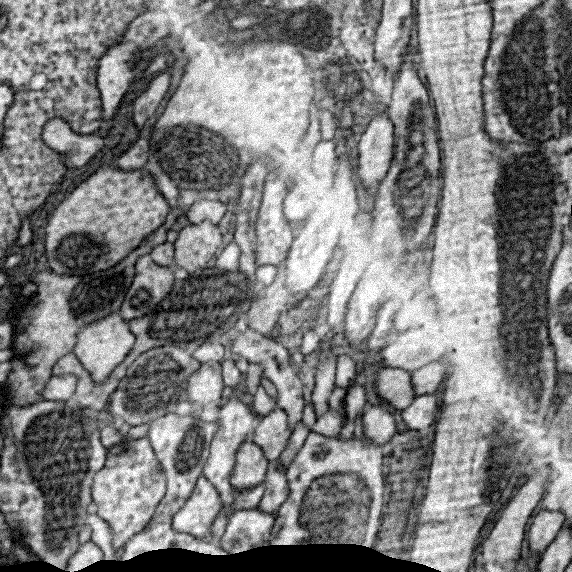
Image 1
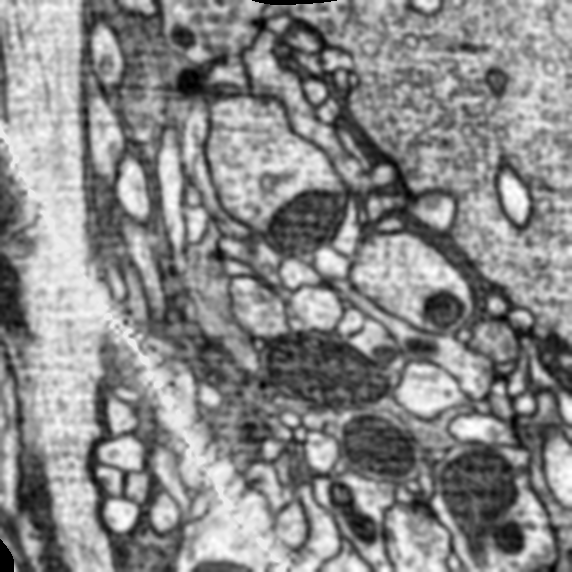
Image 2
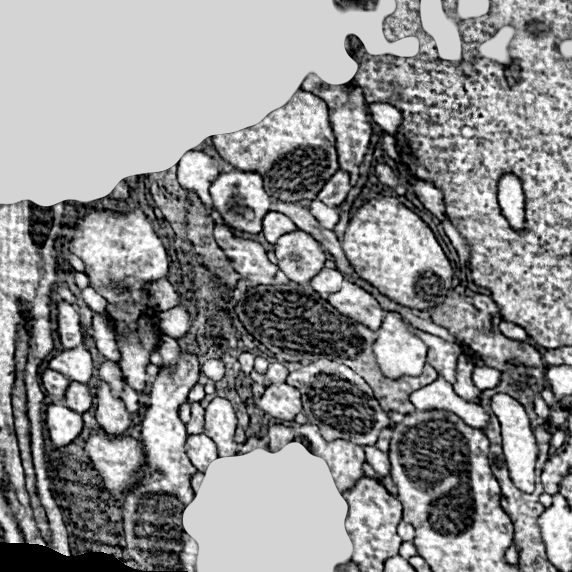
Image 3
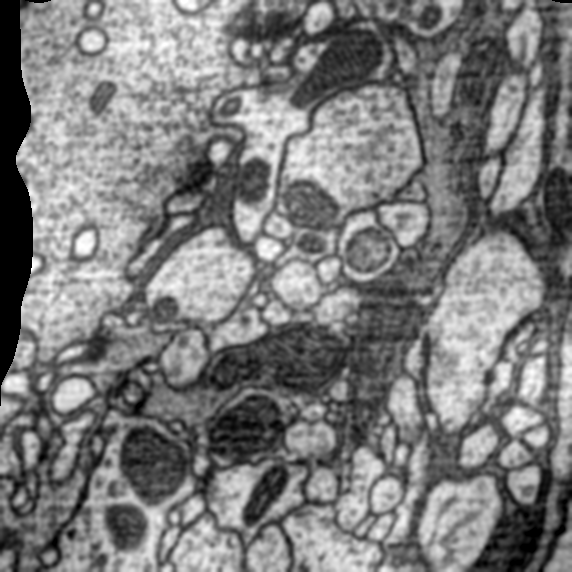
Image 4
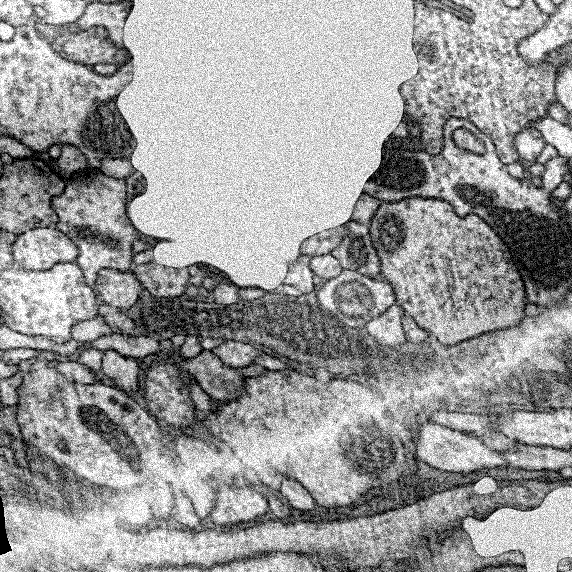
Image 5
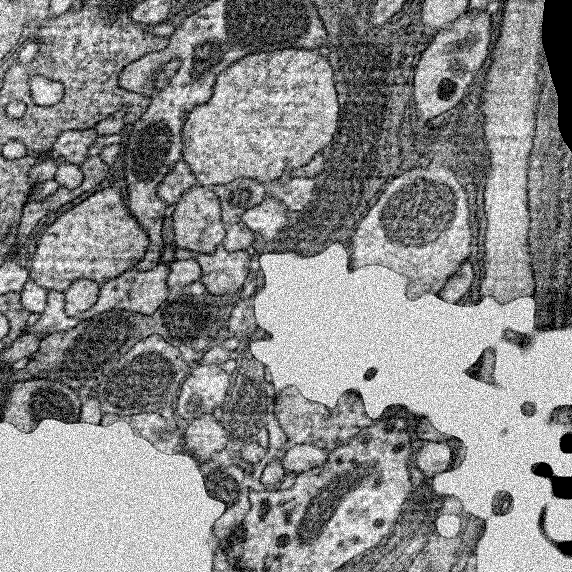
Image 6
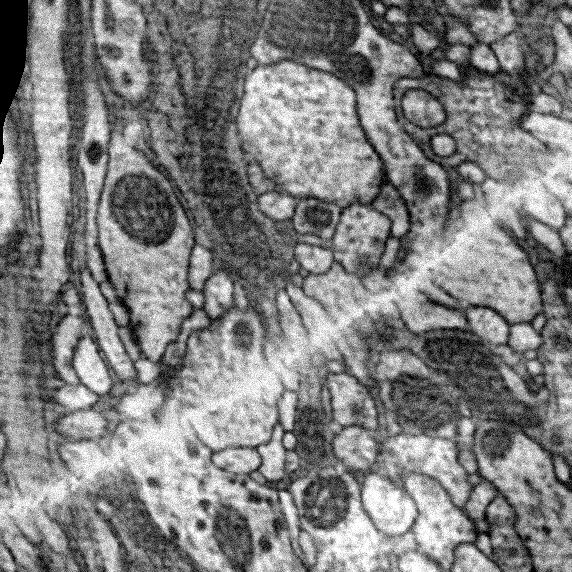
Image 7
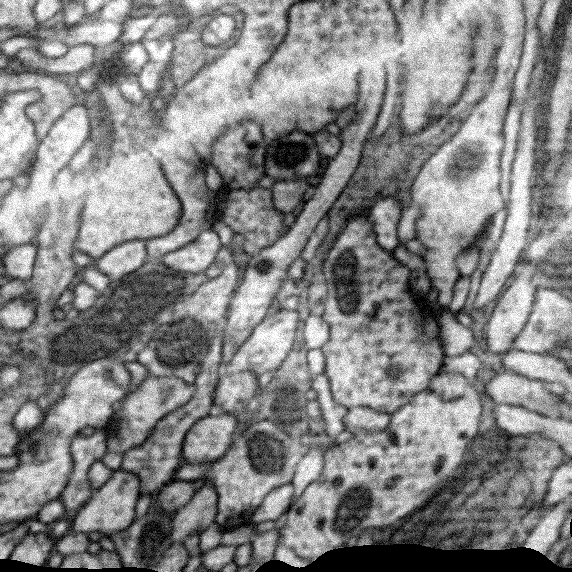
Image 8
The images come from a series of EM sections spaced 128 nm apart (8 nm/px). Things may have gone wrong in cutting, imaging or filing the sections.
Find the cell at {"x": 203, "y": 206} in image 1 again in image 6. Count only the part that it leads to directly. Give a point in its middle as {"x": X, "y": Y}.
{"x": 236, "y": 238}

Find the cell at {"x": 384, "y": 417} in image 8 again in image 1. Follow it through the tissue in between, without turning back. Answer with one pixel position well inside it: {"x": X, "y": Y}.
{"x": 271, "y": 435}

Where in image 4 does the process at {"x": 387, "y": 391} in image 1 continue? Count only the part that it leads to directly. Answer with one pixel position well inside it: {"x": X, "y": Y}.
{"x": 515, "y": 455}

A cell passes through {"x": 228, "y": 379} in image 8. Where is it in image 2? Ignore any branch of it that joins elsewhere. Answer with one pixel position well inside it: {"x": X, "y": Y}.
{"x": 291, "y": 525}

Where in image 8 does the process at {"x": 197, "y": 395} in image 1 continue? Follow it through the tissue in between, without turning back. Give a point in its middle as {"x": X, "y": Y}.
{"x": 269, "y": 343}

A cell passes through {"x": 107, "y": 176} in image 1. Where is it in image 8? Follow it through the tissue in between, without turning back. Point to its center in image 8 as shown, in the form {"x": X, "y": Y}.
{"x": 130, "y": 200}

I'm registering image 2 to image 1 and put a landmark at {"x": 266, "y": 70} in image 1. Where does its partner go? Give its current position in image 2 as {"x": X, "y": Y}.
{"x": 241, "y": 125}

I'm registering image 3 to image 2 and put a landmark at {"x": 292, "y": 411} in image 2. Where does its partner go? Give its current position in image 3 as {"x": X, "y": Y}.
{"x": 260, "y": 362}

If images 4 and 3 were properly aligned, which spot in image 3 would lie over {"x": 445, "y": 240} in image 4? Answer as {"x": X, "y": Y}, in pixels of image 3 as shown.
{"x": 160, "y": 189}

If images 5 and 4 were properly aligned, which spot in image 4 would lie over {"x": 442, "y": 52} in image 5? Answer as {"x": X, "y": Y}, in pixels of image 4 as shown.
{"x": 138, "y": 122}

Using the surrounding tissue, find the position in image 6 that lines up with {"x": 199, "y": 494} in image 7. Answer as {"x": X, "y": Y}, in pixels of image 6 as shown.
{"x": 344, "y": 500}

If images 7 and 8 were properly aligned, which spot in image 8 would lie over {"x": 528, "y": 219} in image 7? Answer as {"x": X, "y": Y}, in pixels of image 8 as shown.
{"x": 116, "y": 143}

